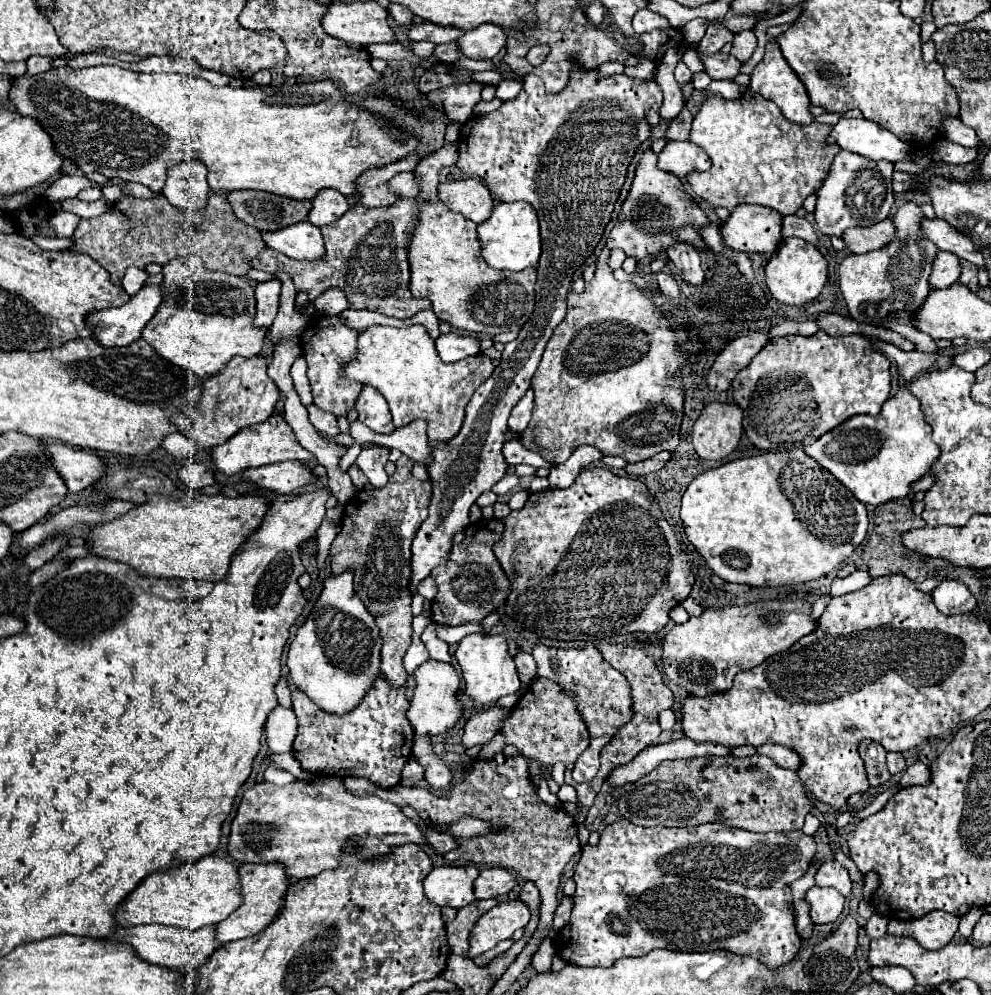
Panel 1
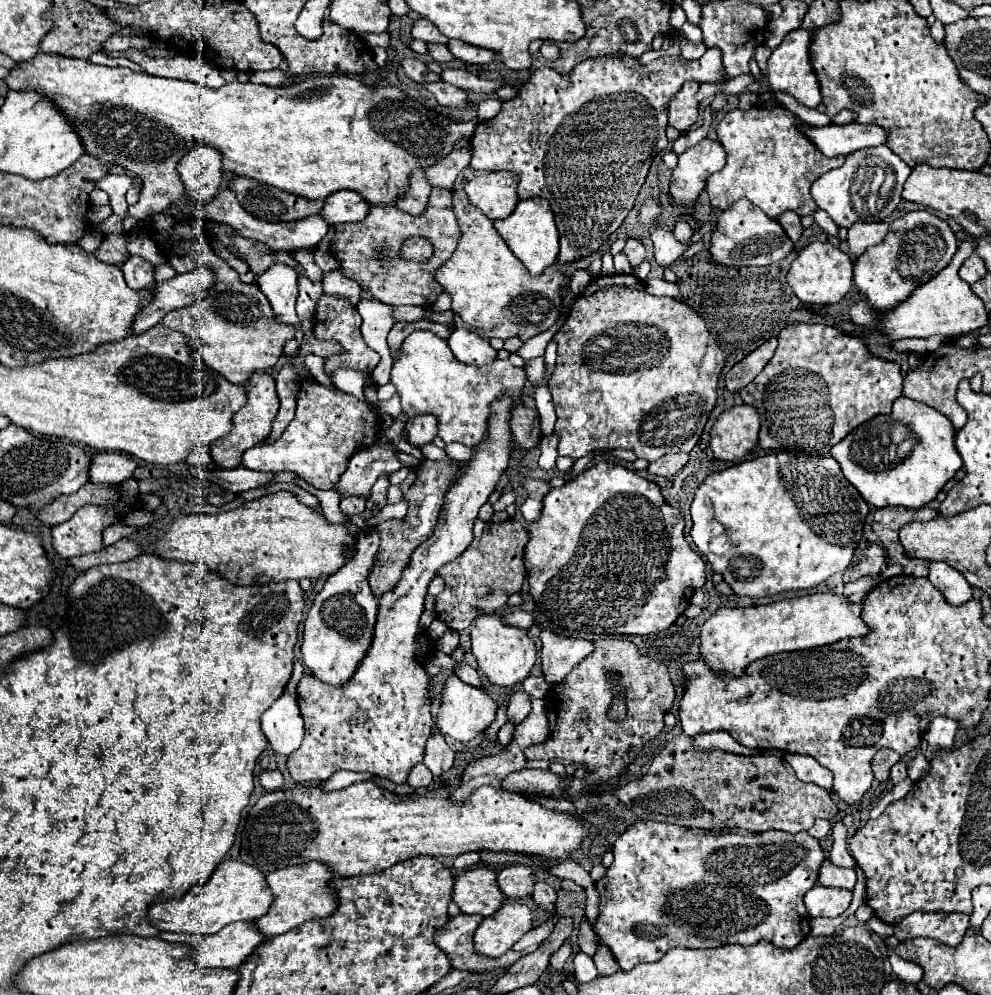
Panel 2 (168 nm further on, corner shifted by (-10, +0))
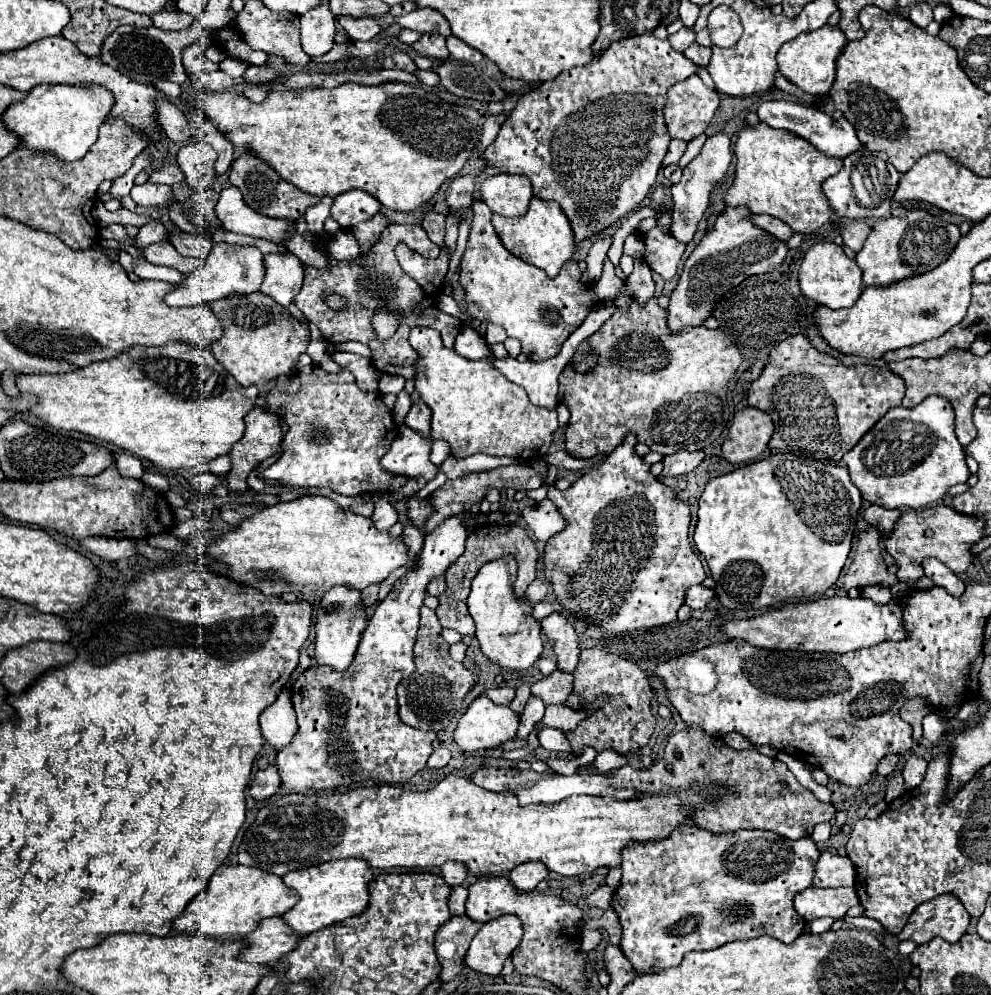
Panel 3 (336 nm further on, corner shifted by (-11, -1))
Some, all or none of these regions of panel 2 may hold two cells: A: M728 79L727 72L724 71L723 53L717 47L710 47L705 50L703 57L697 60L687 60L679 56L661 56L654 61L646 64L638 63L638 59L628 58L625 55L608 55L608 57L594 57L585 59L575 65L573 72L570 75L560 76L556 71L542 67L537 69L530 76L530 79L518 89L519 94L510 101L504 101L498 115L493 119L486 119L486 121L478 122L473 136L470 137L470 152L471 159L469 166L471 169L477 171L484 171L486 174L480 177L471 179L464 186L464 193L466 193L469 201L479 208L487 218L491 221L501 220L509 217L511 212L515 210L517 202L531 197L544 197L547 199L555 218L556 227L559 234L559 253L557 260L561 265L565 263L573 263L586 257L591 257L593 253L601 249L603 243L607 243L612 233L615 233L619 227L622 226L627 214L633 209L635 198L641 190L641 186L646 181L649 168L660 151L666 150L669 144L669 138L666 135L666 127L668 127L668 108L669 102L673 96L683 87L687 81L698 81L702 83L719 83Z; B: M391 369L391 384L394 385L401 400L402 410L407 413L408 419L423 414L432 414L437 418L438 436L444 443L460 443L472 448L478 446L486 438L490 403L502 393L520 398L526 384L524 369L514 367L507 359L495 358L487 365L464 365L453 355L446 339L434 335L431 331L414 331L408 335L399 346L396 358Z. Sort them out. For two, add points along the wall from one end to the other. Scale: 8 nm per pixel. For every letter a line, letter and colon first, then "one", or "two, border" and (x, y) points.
A: two, border (486, 172), (497, 170), (514, 172), (518, 176), (516, 195), (520, 199)
B: one

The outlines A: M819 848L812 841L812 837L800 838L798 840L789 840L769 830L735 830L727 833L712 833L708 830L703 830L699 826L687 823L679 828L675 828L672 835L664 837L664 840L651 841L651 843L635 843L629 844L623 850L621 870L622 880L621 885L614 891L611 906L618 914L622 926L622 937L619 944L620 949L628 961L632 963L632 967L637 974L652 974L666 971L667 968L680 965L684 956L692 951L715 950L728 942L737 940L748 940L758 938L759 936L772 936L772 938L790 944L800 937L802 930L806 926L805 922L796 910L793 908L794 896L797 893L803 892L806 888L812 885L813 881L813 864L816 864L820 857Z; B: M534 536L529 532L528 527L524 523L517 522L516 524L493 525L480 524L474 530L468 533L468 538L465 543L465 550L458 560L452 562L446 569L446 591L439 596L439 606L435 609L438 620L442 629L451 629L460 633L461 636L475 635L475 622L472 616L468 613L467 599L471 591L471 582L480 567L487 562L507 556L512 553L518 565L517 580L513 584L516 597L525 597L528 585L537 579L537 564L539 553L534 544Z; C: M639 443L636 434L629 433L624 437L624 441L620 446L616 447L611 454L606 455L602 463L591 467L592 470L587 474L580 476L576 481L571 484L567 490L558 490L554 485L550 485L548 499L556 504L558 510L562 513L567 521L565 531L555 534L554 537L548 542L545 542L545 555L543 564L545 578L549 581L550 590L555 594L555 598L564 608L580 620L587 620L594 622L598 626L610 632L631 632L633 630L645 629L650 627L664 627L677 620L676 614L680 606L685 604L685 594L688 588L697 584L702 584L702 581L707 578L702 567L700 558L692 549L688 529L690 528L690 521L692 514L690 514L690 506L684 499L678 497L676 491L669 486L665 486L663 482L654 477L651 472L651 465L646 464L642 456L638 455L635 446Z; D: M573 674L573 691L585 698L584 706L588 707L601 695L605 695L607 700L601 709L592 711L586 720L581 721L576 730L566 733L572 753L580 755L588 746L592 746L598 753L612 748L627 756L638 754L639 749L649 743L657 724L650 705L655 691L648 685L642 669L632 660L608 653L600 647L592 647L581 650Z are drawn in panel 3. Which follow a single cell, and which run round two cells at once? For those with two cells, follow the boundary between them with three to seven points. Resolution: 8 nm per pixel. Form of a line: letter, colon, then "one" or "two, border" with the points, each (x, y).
A: one
B: one
C: one
D: one

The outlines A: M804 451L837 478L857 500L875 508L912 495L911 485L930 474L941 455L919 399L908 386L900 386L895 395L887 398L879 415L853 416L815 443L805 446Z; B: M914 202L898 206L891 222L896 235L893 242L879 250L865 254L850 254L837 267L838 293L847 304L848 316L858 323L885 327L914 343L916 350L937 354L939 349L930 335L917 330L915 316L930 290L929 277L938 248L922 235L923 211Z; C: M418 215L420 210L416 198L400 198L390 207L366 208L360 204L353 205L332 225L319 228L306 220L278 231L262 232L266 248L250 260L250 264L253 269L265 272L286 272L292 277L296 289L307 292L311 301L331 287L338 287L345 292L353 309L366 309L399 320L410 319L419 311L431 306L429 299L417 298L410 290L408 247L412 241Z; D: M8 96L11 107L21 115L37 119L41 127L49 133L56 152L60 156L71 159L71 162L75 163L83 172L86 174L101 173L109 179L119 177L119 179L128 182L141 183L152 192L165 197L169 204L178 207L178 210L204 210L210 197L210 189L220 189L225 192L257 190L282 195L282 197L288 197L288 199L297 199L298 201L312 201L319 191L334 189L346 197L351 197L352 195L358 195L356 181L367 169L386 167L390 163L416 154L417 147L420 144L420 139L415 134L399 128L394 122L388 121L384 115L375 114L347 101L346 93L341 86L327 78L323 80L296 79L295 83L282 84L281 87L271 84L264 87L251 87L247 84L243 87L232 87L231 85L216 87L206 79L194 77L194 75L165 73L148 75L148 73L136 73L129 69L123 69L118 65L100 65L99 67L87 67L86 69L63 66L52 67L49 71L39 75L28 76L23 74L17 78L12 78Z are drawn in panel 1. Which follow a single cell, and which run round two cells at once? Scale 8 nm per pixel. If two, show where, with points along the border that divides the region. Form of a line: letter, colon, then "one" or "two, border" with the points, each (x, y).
A: one
B: one
C: two, border (320, 228), (324, 253), (316, 259), (295, 259), (276, 249), (266, 248)
D: two, border (210, 188), (204, 164), (198, 158), (188, 158), (173, 164), (166, 171), (160, 193)

